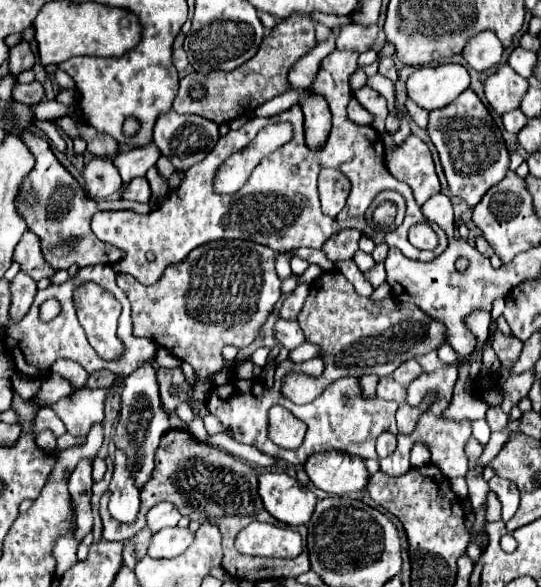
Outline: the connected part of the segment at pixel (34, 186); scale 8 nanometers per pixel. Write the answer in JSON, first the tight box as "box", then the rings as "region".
{"box":[16,129,150,269],"region":[[[24,129],[20,133],[20,139],[24,139],[24,143],[28,145],[30,153],[36,159],[36,165],[28,173],[28,179],[20,183],[20,195],[16,195],[16,207],[20,215],[24,215],[28,229],[40,237],[40,247],[46,263],[56,269],[68,269],[74,263],[78,267],[108,263],[108,245],[96,239],[96,235],[92,235],[92,229],[90,229],[92,215],[100,209],[130,209],[136,213],[150,213],[150,205],[132,203],[126,199],[104,199],[102,203],[88,199],[80,183],[56,159],[46,139],[32,133],[30,129]]]}

